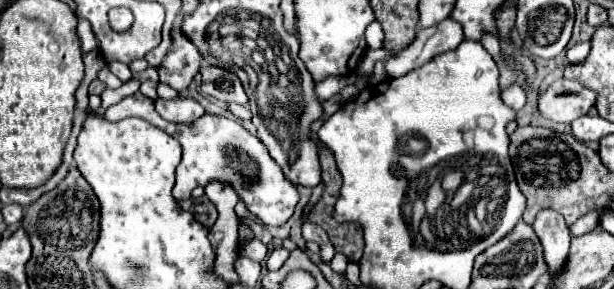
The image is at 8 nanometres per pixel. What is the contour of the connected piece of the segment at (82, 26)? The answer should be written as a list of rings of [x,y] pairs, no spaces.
[[[77,18],[77,36],[81,40],[81,50],[83,52],[98,49],[99,41],[95,40],[95,34],[93,34],[89,22],[85,22],[83,18]]]

